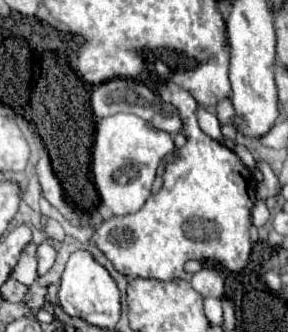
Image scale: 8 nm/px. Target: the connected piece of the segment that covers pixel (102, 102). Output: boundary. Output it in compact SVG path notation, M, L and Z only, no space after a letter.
M116 77L112 81L100 83L92 91L90 103L92 103L92 111L94 111L96 119L108 117L108 115L116 115L116 113L134 113L134 115L142 117L144 121L152 123L156 129L162 129L166 133L178 133L182 129L182 121L180 121L180 115L178 115L176 107L172 107L170 103L162 101L160 95L152 93L146 85L136 83L132 79L120 79L120 77Z

